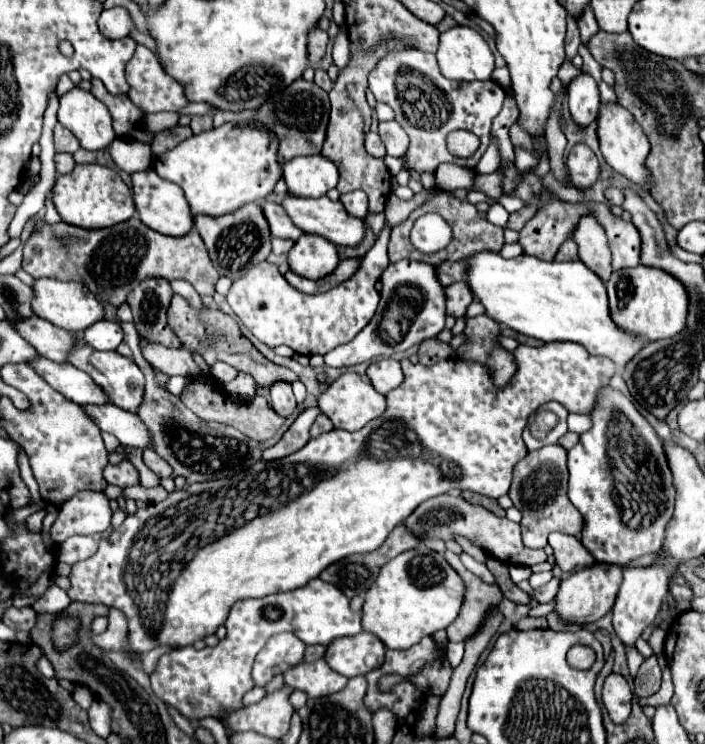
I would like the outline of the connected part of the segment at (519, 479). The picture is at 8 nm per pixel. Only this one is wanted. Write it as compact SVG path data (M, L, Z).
M549 445L539 451L529 451L525 459L515 465L509 497L521 511L523 543L531 549L543 549L551 531L577 535L583 529L581 513L569 503L567 497L567 451L561 445Z

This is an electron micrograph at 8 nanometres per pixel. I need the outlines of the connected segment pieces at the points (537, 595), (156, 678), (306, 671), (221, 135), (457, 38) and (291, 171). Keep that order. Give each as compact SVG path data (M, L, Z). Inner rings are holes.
M553 577L549 583L545 583L543 587L535 589L533 599L539 601L539 603L547 603L547 601L551 601L551 599L557 595L557 589L559 589L559 579Z
M311 579L307 585L287 591L287 593L275 593L275 595L267 595L261 599L245 599L245 601L237 601L231 611L229 617L225 621L227 627L227 637L221 639L217 643L217 647L205 647L205 649L193 649L193 647L179 647L173 649L171 653L165 653L159 663L157 669L153 673L151 679L151 687L153 693L165 701L167 705L177 707L185 717L189 719L201 719L201 717L221 717L221 711L233 711L241 707L241 697L253 689L253 679L251 679L251 665L255 655L265 647L265 643L269 641L271 635L275 633L283 633L289 631L293 635L297 635L305 645L329 645L333 639L339 637L351 637L351 635L359 635L361 633L361 613L355 613L349 609L349 599L331 583L317 579Z
M319 659L315 663L301 663L299 667L289 669L285 675L285 685L307 693L307 697L325 697L337 693L345 687L347 677L329 669L329 665Z
M225 123L185 139L173 151L157 157L153 169L159 177L185 191L193 217L219 217L229 211L237 211L245 203L263 201L281 177L277 155L273 149L269 151L269 133L263 127L235 123Z
M465 25L441 33L437 61L443 77L455 81L485 81L491 79L495 69L493 53L485 39Z
M311 155L293 157L283 165L283 179L291 195L297 197L323 197L337 185L337 167L333 161Z

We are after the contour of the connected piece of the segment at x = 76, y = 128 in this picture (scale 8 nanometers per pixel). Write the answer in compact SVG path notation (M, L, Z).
M79 87L61 95L59 123L79 139L83 149L89 151L105 149L115 139L109 109L97 101L91 91Z

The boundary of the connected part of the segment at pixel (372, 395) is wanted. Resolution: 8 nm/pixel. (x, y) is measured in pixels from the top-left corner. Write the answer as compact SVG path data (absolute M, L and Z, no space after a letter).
M343 373L339 379L329 383L329 387L319 397L319 409L333 421L335 429L357 431L365 427L371 419L383 415L385 411L385 397L379 395L369 379L359 373Z

